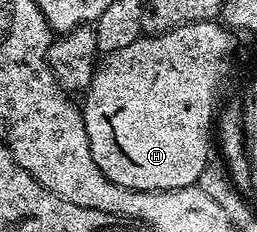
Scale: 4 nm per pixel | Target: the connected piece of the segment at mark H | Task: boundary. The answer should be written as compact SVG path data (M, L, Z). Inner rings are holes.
M219 21L211 22L185 22L182 26L176 26L172 30L165 30L162 34L150 34L141 36L134 40L134 44L129 44L127 48L122 48L118 52L107 55L97 65L92 73L92 79L88 89L83 91L82 113L84 116L84 127L86 136L90 140L90 152L94 156L94 164L102 168L102 172L114 184L122 188L134 188L135 190L173 190L174 188L186 188L195 186L200 181L202 172L208 167L210 155L208 155L208 145L214 142L214 115L217 113L216 93L220 90L220 85L224 82L224 77L228 74L228 69L232 66L232 57L236 54L236 38L229 27Z

